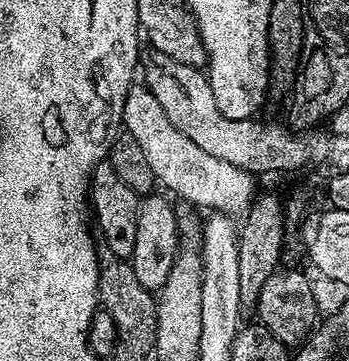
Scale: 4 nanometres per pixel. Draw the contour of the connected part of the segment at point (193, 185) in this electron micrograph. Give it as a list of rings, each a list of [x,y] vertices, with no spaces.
[[[145,85],[130,86],[125,96],[120,125],[131,136],[135,136],[139,148],[143,148],[143,153],[147,155],[147,164],[151,164],[151,172],[155,172],[158,183],[162,187],[165,185],[164,189],[170,195],[178,194],[197,206],[206,206],[206,211],[230,216],[244,215],[254,202],[254,175],[235,164],[227,164],[227,160],[210,156],[189,137],[183,136],[183,132],[179,132],[179,128],[175,128],[175,124],[167,120],[159,100],[155,100],[155,96]]]

